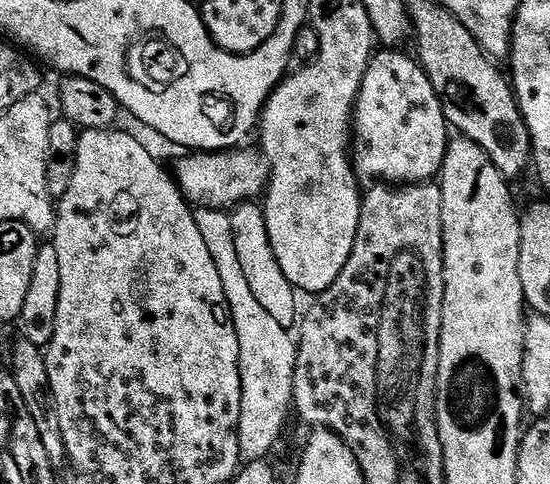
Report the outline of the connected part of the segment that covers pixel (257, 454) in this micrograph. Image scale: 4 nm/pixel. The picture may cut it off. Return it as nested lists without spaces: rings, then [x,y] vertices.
[[[224,225],[218,227],[206,240],[210,246],[212,257],[220,269],[220,277],[224,281],[226,302],[230,308],[230,317],[234,320],[234,328],[238,333],[240,341],[240,377],[242,378],[242,409],[240,411],[240,425],[238,426],[238,440],[242,450],[242,459],[247,464],[257,463],[267,458],[266,454],[273,449],[286,425],[286,418],[292,415],[292,404],[294,402],[294,374],[296,373],[296,361],[298,360],[298,344],[295,336],[289,335],[287,328],[252,293],[248,285],[248,277],[244,275],[244,269],[238,260],[235,239],[231,228]]]

